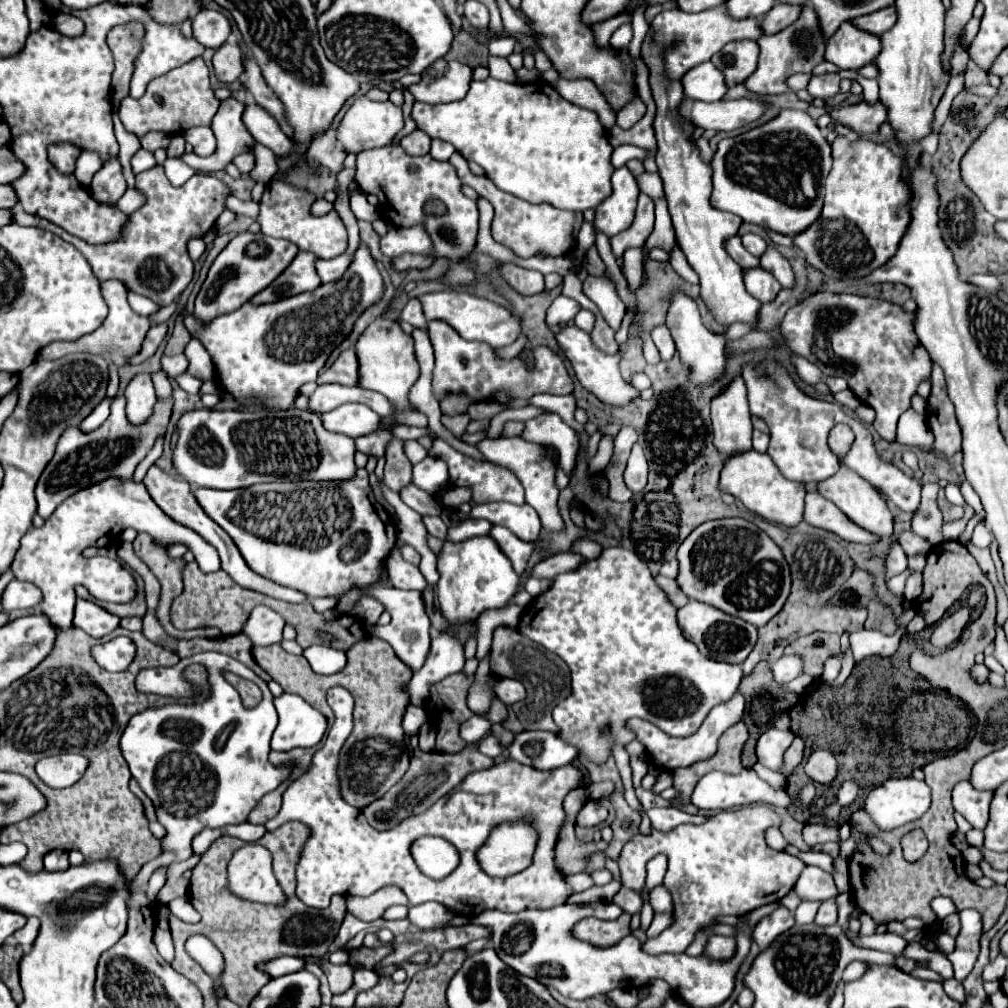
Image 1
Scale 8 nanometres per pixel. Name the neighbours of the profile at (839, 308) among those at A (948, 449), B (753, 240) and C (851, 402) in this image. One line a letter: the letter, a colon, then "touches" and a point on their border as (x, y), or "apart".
A: touches (931, 369)
B: apart
C: touches (855, 395)

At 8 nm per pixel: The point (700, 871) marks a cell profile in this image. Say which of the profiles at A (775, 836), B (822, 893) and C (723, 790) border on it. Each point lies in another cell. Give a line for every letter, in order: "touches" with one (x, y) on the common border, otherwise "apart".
A: touches (767, 843)
B: touches (798, 877)
C: touches (743, 806)

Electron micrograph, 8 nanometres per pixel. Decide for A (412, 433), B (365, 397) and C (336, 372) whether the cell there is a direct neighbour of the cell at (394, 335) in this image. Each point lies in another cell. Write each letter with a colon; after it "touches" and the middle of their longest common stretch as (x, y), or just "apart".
A: touches (412, 425)
B: touches (381, 394)
C: touches (359, 368)

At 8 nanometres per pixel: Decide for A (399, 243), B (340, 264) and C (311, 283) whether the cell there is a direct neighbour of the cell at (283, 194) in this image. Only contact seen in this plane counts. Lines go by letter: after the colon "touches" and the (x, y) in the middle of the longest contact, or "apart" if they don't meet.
A: apart
B: touches (331, 257)
C: touches (311, 252)

